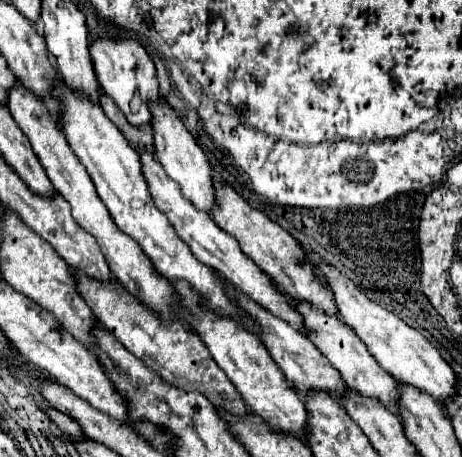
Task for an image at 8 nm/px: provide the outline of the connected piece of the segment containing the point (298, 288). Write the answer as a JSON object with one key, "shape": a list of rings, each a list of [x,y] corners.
{"shape":[[[213,177],[213,183],[215,183],[215,207],[211,211],[211,219],[215,221],[215,225],[219,225],[225,233],[235,237],[241,251],[249,259],[253,259],[261,271],[265,271],[269,277],[273,277],[273,281],[281,289],[285,289],[287,295],[291,295],[293,299],[305,299],[305,301],[317,305],[319,309],[327,311],[329,315],[335,315],[335,305],[331,305],[331,293],[327,293],[327,289],[323,289],[323,285],[317,285],[319,281],[315,281],[315,277],[311,277],[311,263],[307,263],[307,265],[299,263],[299,259],[303,259],[305,251],[297,243],[297,239],[293,235],[289,235],[285,229],[281,229],[277,223],[273,223],[265,213],[253,209],[241,195],[237,195],[231,189],[231,185],[227,181]]]}

